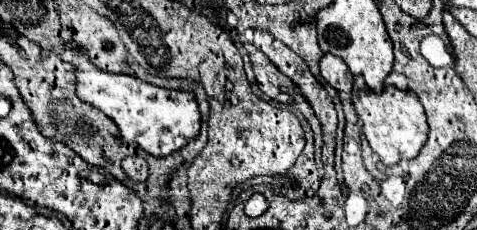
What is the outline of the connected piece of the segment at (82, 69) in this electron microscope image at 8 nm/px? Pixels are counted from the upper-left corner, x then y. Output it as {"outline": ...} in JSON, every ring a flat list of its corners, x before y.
{"outline":[[65,51,61,55,63,61,69,61,77,67,77,95,79,99,91,103,93,107,101,109,107,117,115,121,119,127,119,133,125,141,139,145,151,155,169,155,177,149,181,149,191,137,199,133,199,107,193,95,181,93,181,91,169,91,155,87,151,83,145,83,137,77,129,75,109,75,101,69,97,69,87,55]]}

